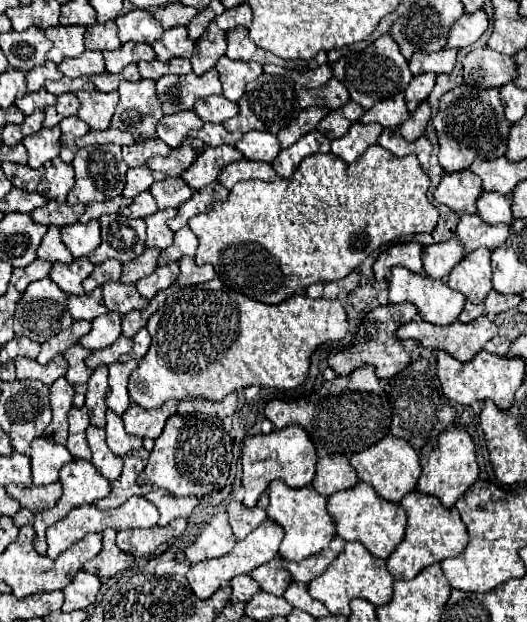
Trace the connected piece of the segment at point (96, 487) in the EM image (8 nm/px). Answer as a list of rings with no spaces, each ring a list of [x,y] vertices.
[[[72,460],[60,470],[60,482],[64,488],[62,498],[56,502],[56,506],[46,508],[42,512],[36,512],[34,518],[34,550],[38,554],[46,554],[46,530],[62,520],[74,506],[92,504],[110,492],[110,482],[100,476],[100,472],[94,468],[92,462],[86,460]]]

